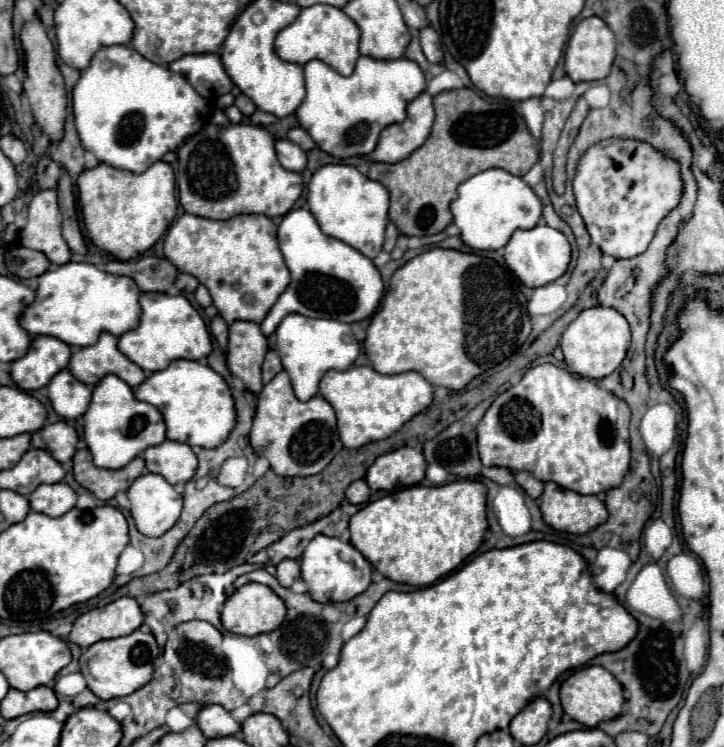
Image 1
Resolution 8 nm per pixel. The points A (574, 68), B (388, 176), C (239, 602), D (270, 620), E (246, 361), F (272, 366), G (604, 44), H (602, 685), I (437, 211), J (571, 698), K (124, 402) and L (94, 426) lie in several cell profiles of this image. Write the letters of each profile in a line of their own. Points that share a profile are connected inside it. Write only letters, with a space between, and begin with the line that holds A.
A G
B I
C D
E
F
H J
K L

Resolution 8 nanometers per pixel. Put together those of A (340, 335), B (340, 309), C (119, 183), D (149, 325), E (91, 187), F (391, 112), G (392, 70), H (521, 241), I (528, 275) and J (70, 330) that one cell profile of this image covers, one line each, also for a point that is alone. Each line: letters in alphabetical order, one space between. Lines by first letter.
A
B
C E
D
F G
H I
J

